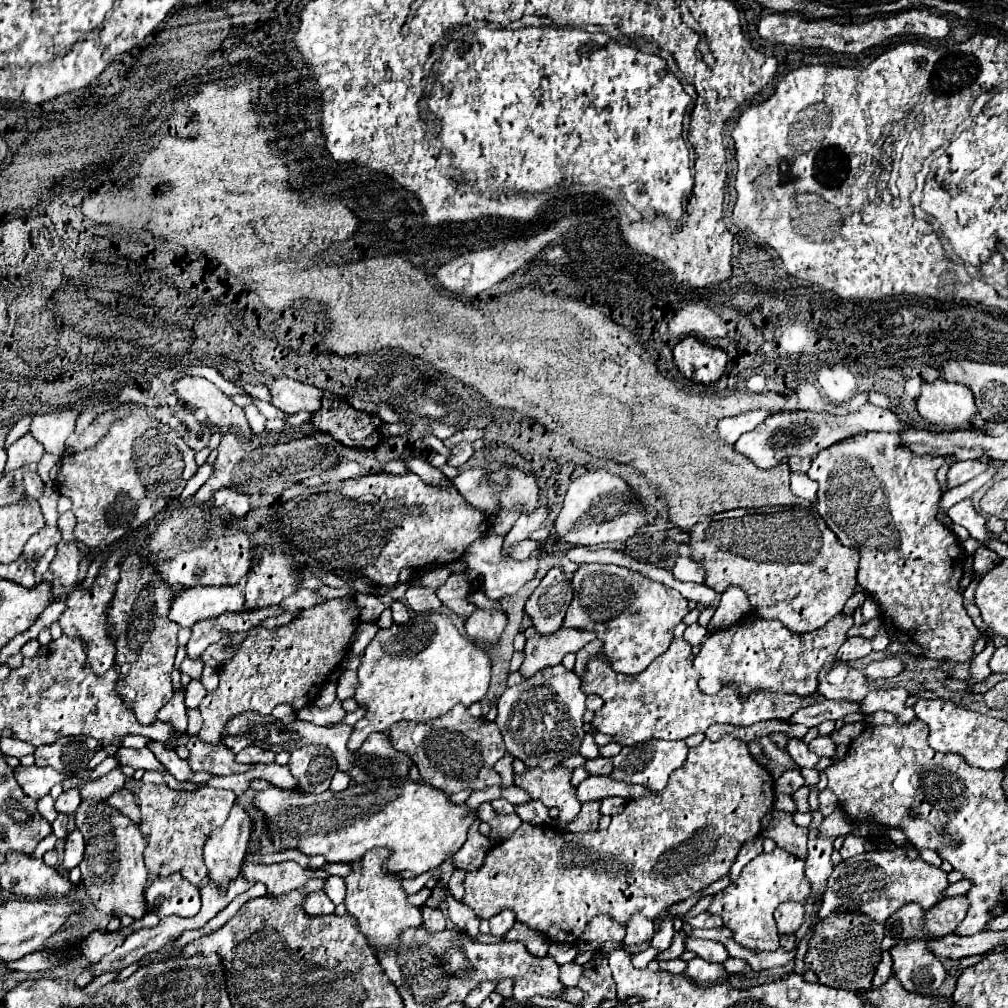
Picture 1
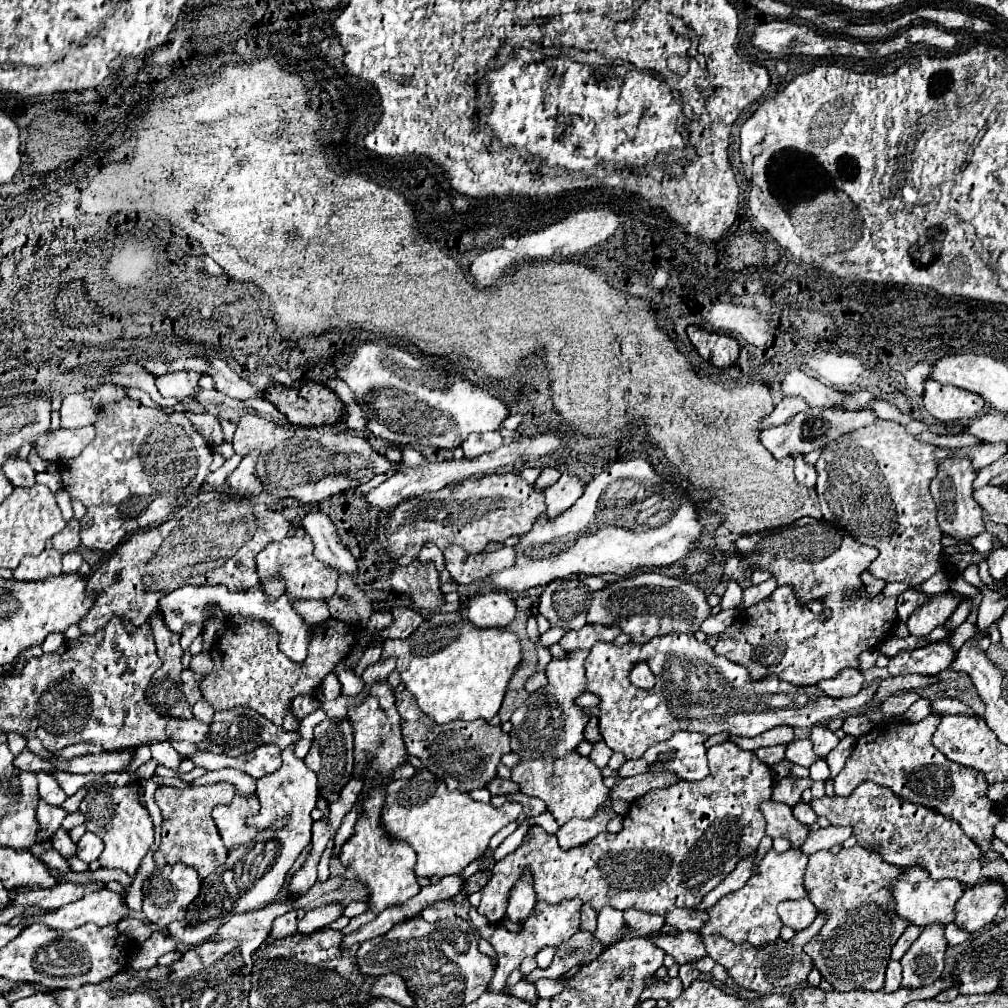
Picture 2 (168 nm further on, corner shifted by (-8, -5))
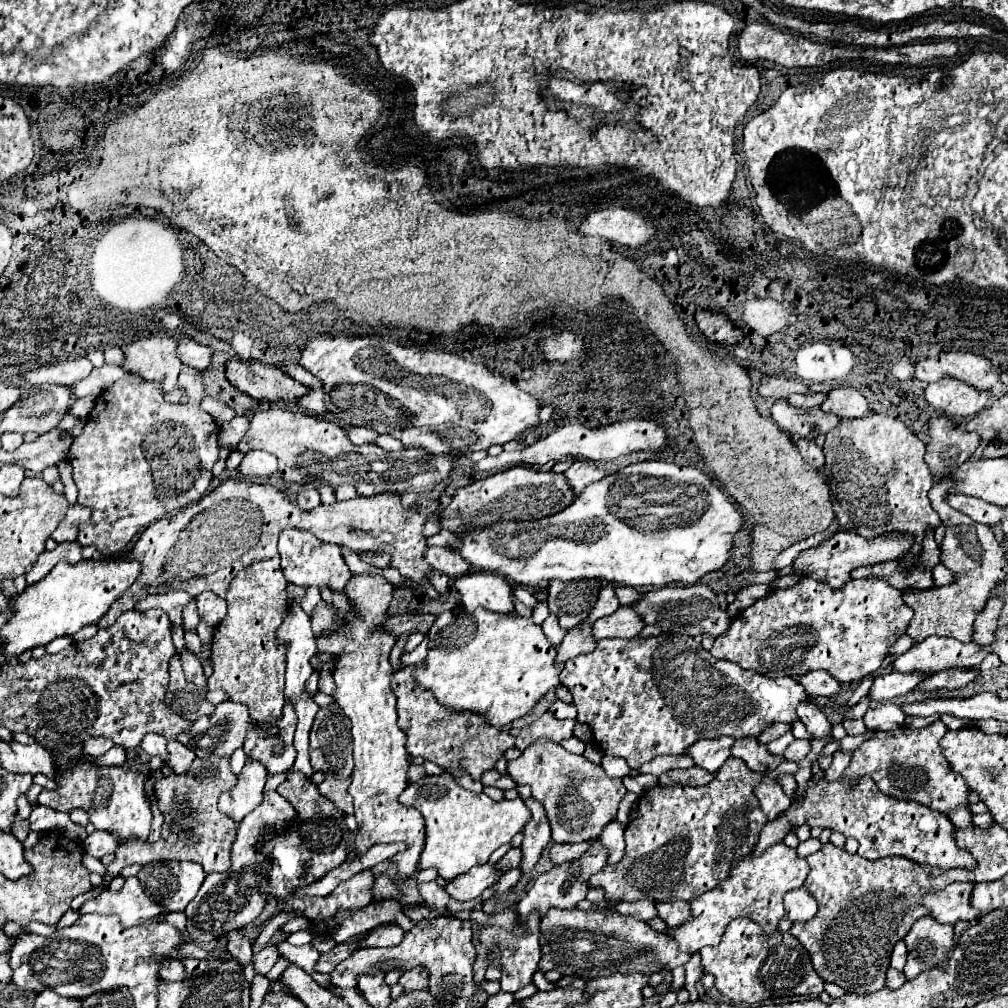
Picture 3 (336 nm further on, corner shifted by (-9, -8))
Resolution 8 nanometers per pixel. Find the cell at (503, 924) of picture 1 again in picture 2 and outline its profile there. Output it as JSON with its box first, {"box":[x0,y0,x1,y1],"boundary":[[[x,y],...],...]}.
{"box":[507,869,537,923],"boundary":[[[525,869],[509,895],[509,907],[507,907],[509,921],[513,923],[525,921],[525,917],[529,917],[535,903],[537,903],[537,893],[533,889],[533,875],[529,869]]]}

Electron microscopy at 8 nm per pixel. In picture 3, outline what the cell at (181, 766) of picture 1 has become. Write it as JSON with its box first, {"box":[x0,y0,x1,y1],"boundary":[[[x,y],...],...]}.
{"box":[140,734,168,760],"boundary":[[[146,734],[140,748],[148,754],[148,756],[158,756],[162,760],[168,758],[168,750],[166,750],[166,738],[158,736],[158,734]]]}

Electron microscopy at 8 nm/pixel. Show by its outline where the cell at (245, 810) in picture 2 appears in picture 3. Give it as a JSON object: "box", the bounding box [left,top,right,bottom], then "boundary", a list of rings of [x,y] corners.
{"box":[218,760,268,822],"boundary":[[[248,760],[238,774],[238,784],[228,794],[220,796],[218,810],[230,816],[234,822],[242,822],[246,814],[250,814],[256,806],[262,804],[266,776],[268,772],[260,762]]]}

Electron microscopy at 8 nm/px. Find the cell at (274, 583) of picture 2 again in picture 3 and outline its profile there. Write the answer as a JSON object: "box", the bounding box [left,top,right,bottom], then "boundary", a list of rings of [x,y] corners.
{"box":[208,558,287,726],"boundary":[[[268,558],[244,568],[230,584],[226,602],[228,614],[216,626],[210,660],[214,672],[208,680],[208,690],[224,690],[230,702],[248,706],[250,718],[274,726],[282,718],[284,708],[284,648],[276,646],[276,626],[284,620],[287,580],[280,570],[280,558]]]}

